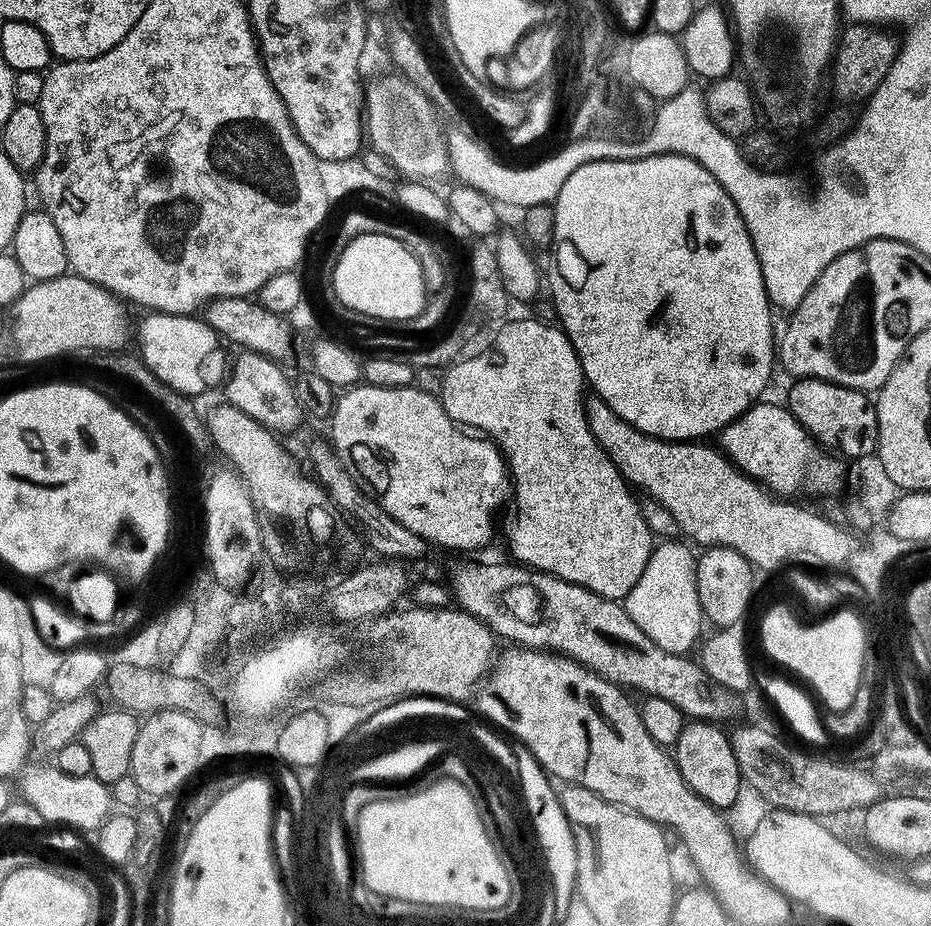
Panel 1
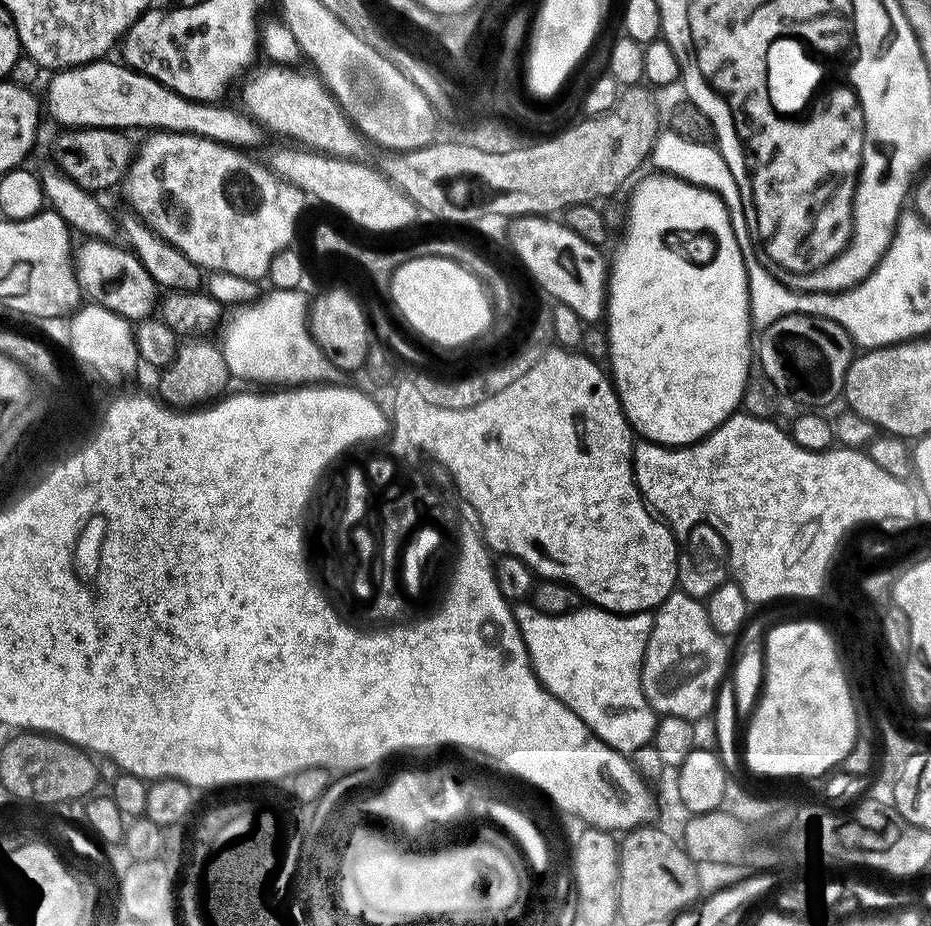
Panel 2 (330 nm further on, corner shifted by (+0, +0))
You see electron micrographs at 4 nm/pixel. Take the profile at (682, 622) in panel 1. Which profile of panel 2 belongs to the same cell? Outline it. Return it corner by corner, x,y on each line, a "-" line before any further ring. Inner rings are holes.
520,602
514,608
522,638
526,642
532,669
540,684
554,698
558,698
602,742
625,754
637,752
651,741
656,733
657,713
646,702
640,685
640,667
646,654
646,642
652,629
652,612
631,612
622,616
619,612
607,612
604,608
581,606
576,611
560,616
540,613
531,603

